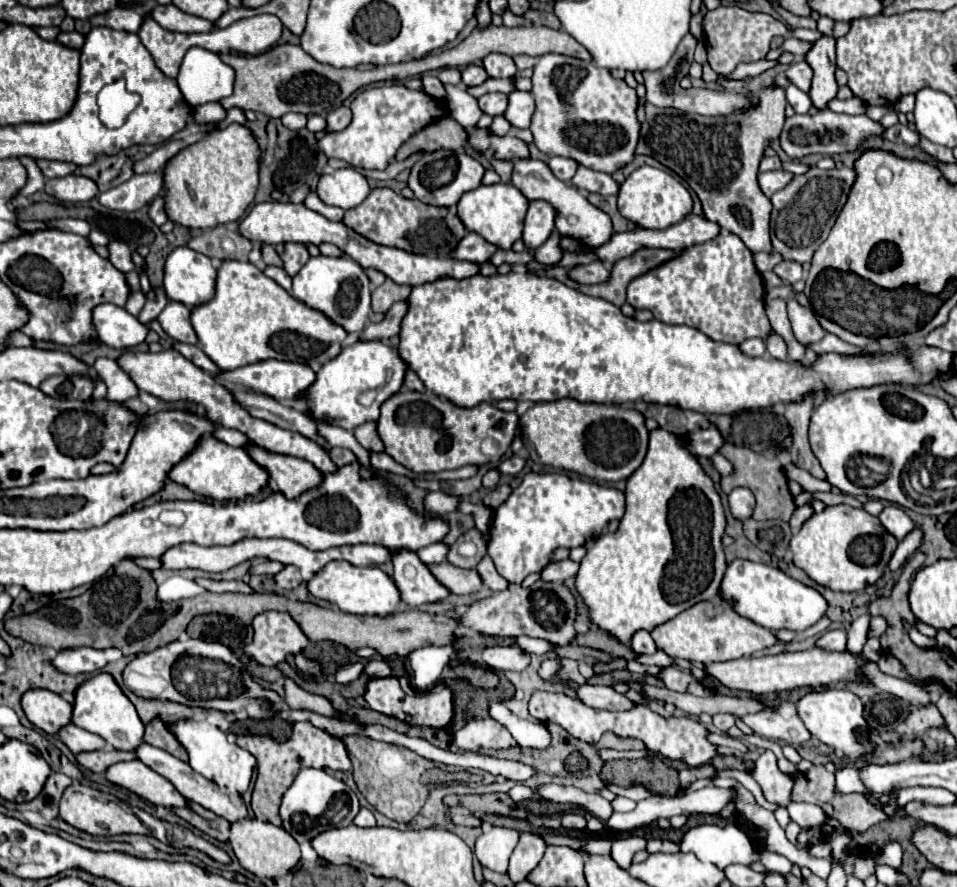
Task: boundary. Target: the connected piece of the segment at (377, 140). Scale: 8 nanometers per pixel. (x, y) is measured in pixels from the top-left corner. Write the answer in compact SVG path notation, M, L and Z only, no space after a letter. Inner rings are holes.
M393 84L359 92L351 102L351 110L353 122L343 132L333 132L321 138L319 150L325 152L327 158L341 158L357 168L383 170L411 132L417 132L423 124L431 124L431 120L439 120L445 112L445 104L433 100L425 90L409 90Z

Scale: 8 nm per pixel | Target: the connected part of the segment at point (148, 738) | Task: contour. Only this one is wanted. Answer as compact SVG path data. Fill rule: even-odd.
M153 720L147 728L145 728L145 742L151 744L151 746L159 746L163 750L169 750L173 756L185 760L185 748L173 738L173 734L169 734L165 730L163 724L157 724L157 720ZM159 730L159 732L157 732Z

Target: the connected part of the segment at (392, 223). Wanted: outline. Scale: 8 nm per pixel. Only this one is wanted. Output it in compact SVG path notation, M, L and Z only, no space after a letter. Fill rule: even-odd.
M391 188L371 190L371 194L359 206L345 212L341 222L375 244L433 258L449 256L467 234L463 222L455 214L455 208L437 208L419 200L407 200L401 194L395 194Z

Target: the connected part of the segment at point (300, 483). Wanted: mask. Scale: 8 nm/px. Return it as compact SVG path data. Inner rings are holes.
M253 444L247 446L245 450L257 464L267 468L271 480L277 484L277 488L289 500L301 496L303 492L307 492L311 488L317 488L323 482L325 474L307 460L299 460L299 458L283 456L283 454L271 454Z

